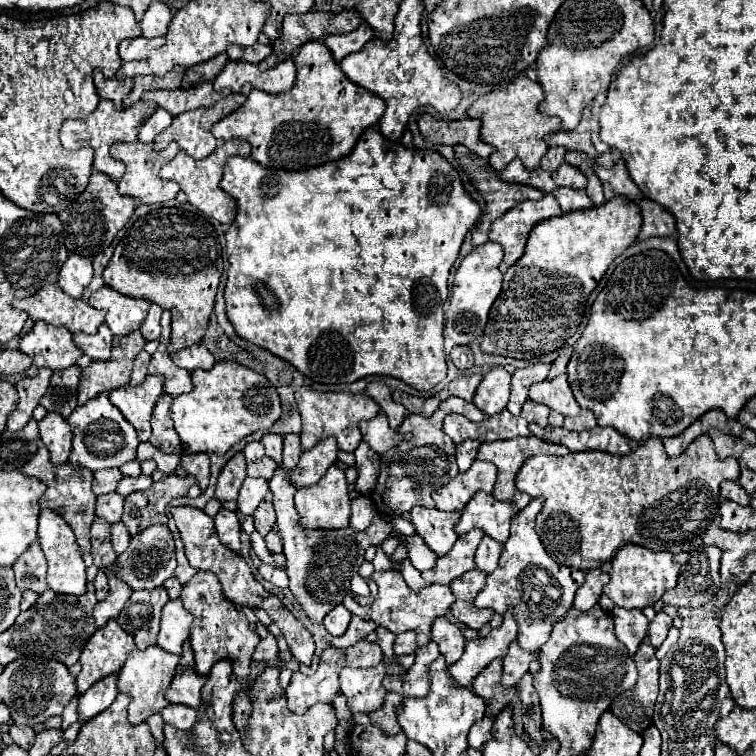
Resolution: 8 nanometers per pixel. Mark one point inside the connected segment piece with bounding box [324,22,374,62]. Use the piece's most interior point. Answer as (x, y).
(340, 46)

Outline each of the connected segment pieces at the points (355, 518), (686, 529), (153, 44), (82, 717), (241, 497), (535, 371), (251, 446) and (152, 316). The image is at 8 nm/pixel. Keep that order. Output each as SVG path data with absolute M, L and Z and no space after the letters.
M356 496L352 498L352 516L350 516L350 526L358 532L366 530L376 514L376 506L370 496Z
M702 434L678 458L666 456L660 438L648 438L646 442L640 442L636 450L626 456L612 456L606 452L534 456L528 458L516 474L516 490L544 500L544 506L536 518L536 532L550 558L562 566L588 572L592 568L600 568L598 562L612 560L614 554L622 548L620 544L638 544L654 552L682 552L682 546L700 536L718 516L720 482L738 480L738 474L738 462L734 462L734 458L720 460L714 454L714 444L710 438Z
M130 38L126 42L120 42L120 58L122 62L130 62L130 60L146 60L148 52L154 48L160 48L166 44L166 38Z
M110 674L110 678L102 678L102 682L96 682L86 694L78 698L78 720L88 722L90 718L104 712L116 698L116 674Z
M244 478L240 494L238 494L238 512L244 516L250 516L258 504L264 500L268 492L268 482L260 478Z
M530 364L526 368L520 368L514 372L512 376L512 394L510 394L510 400L508 400L508 406L506 410L514 416L520 414L524 402L528 400L528 390L532 384L536 382L544 382L546 376L548 376L548 370L550 370L550 364Z
M248 442L246 448L244 448L244 456L246 456L246 462L260 460L260 458L264 456L264 446L262 446L262 442Z
M150 304L148 316L146 316L144 324L140 326L140 332L146 340L158 340L158 336L160 336L160 314L162 314L162 308L156 304Z

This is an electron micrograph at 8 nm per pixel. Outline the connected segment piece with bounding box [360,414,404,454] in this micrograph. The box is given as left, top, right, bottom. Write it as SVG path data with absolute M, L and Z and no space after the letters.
M378 414L372 420L360 422L360 432L362 432L362 440L368 442L368 446L376 452L376 454L384 454L390 448L394 448L398 442L404 440L404 436L396 430L390 430L386 416Z

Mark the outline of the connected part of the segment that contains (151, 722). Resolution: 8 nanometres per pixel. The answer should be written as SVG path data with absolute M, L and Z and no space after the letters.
M159 713L152 714L150 718L146 720L146 724L150 726L150 730L152 730L152 734L154 734L156 746L160 746L162 740L164 740L164 720L162 720L162 716L160 716Z

